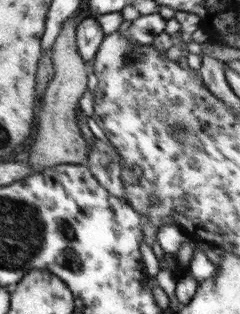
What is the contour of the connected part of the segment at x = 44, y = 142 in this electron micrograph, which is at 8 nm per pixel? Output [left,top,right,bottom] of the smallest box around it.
[28,17,88,173]

